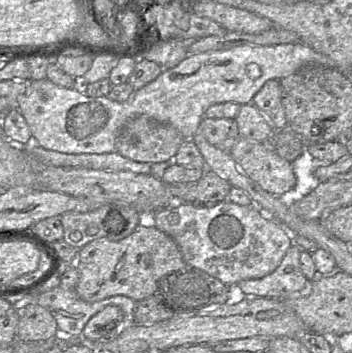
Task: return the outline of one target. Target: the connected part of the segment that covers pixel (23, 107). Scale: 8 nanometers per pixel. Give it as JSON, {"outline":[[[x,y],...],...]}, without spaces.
{"outline":[[[298,42],[279,45],[241,45],[224,50],[211,50],[185,58],[177,66],[163,70],[151,83],[136,90],[126,102],[115,102],[108,97],[89,97],[83,91],[74,88],[64,88],[44,78],[28,82],[26,91],[16,102],[16,108],[25,118],[32,136],[39,146],[65,154],[106,154],[116,152],[115,140],[120,129],[128,122],[140,116],[173,126],[185,140],[192,139],[199,133],[199,125],[205,118],[207,109],[224,102],[239,105],[252,104],[255,94],[268,80],[281,80],[292,75],[306,65],[321,65],[335,67],[327,56]]]}

